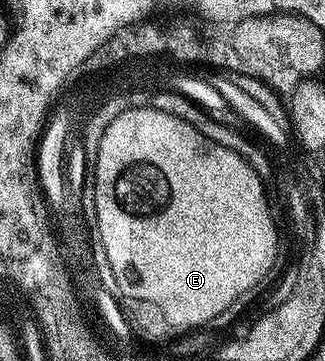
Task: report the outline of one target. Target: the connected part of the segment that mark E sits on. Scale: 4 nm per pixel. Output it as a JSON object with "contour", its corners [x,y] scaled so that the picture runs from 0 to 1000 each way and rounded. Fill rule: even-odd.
{"contour":[[[465,294],[388,305],[326,355],[289,457],[302,637],[338,745],[366,765],[394,765],[394,787],[418,787],[418,809],[449,809],[468,831],[492,831],[492,842],[517,853],[517,878],[538,881],[545,898],[578,898],[594,914],[625,911],[662,875],[683,873],[723,831],[745,828],[785,787],[806,784],[825,751],[849,742],[855,620],[837,612],[837,587],[825,579],[831,543],[812,524],[803,479],[720,416],[671,404],[671,393],[634,382],[560,327],[535,327],[535,316],[511,316]]]}

